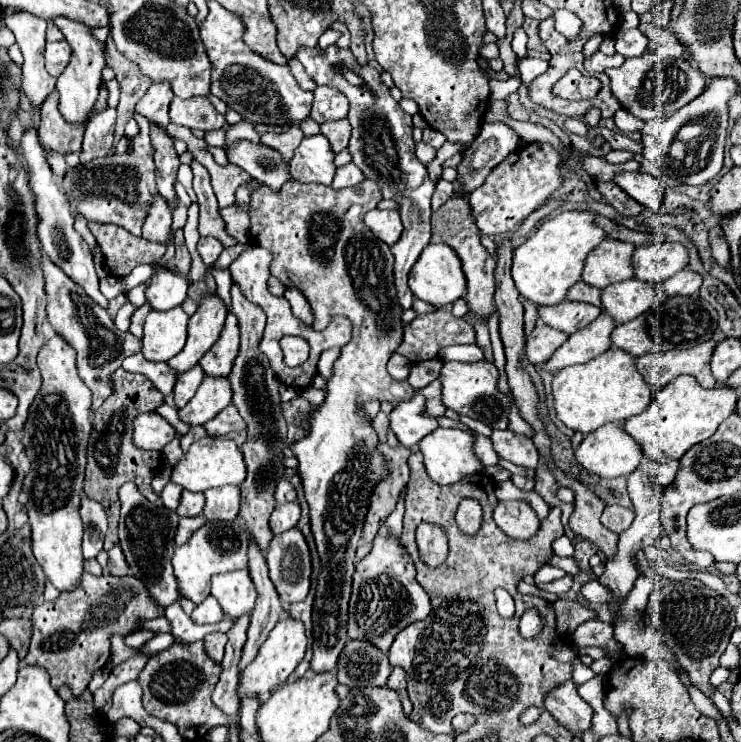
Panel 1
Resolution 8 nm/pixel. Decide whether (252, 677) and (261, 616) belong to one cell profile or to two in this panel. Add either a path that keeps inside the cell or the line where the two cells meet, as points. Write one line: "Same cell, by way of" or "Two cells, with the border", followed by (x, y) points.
Two cells, with the border (240, 675), (246, 667), (252, 664), (262, 643), (268, 638), (268, 633), (274, 629), (276, 623), (287, 612)

